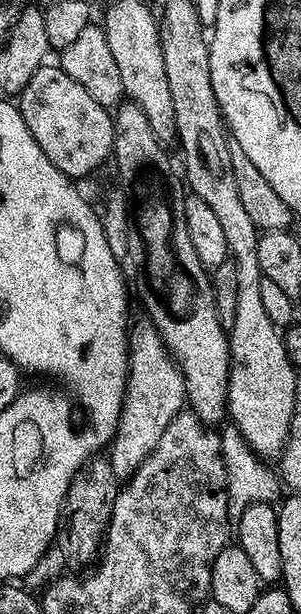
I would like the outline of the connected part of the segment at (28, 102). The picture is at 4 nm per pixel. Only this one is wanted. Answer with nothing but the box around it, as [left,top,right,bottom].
[18,65,114,180]

